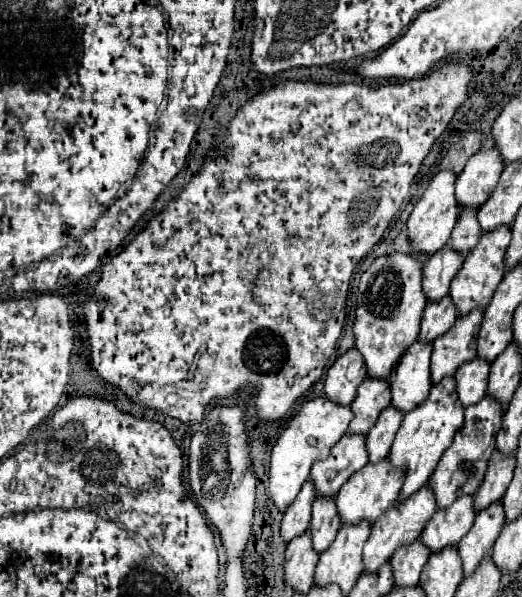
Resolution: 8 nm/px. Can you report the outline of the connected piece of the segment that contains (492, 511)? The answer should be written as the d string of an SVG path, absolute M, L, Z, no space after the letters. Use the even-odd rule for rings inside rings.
M496 500L494 504L490 504L488 508L476 514L476 520L470 532L458 544L466 576L472 570L476 570L476 564L482 560L482 556L492 550L492 544L496 542L496 536L500 534L500 528L504 526L504 522L506 522L506 516L504 516L502 500Z

